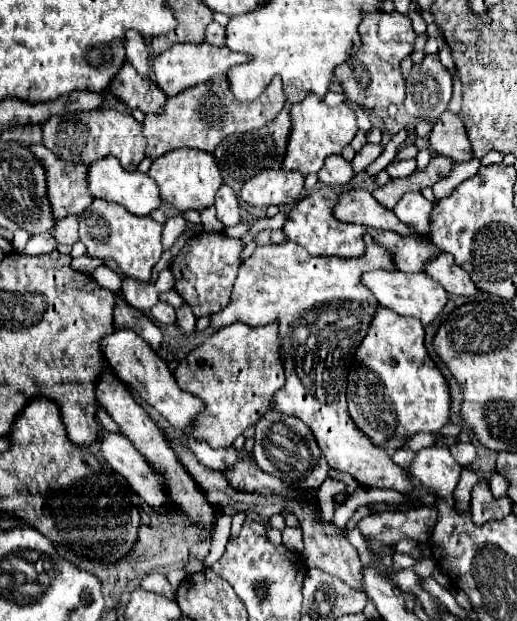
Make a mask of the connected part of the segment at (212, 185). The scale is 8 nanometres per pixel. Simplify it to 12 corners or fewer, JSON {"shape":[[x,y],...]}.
{"shape":[[171,150],[147,172],[177,210],[213,206],[213,154]]}

